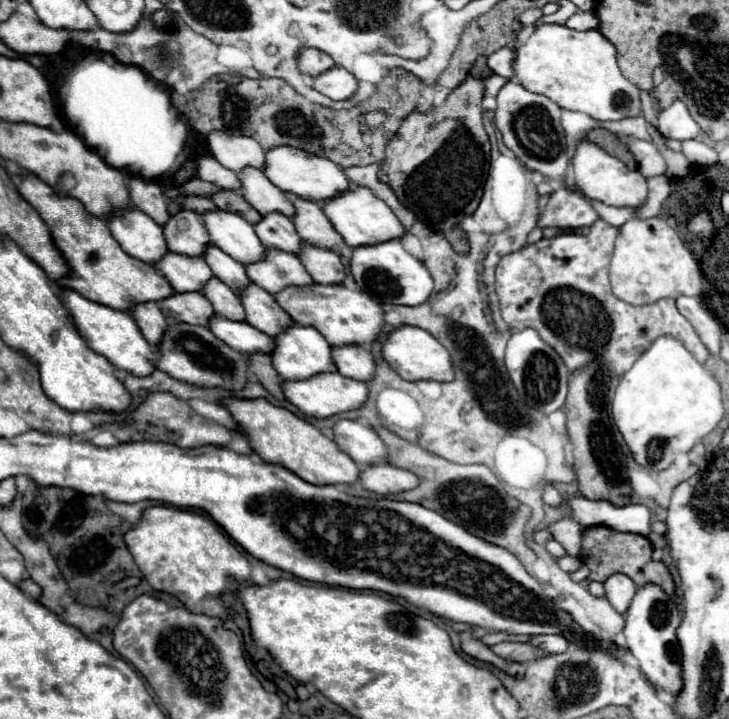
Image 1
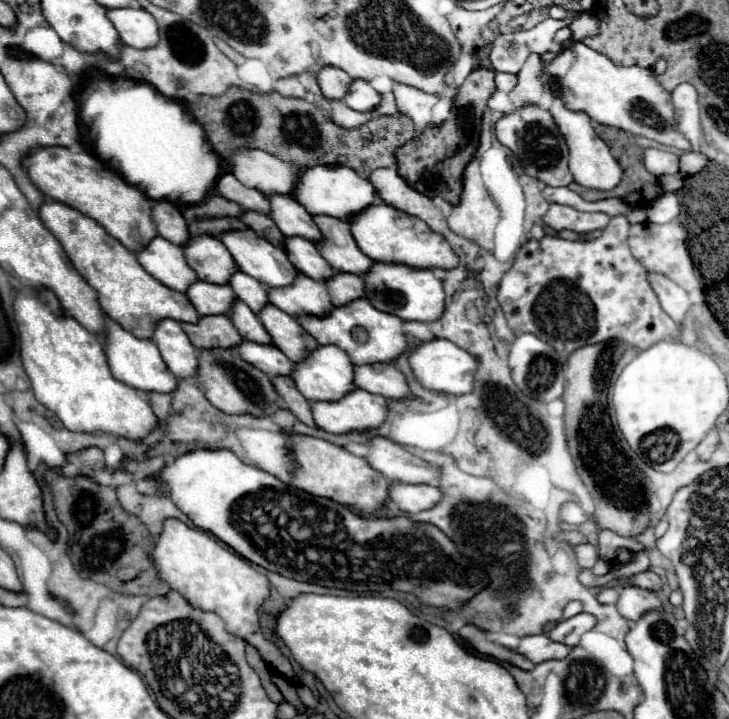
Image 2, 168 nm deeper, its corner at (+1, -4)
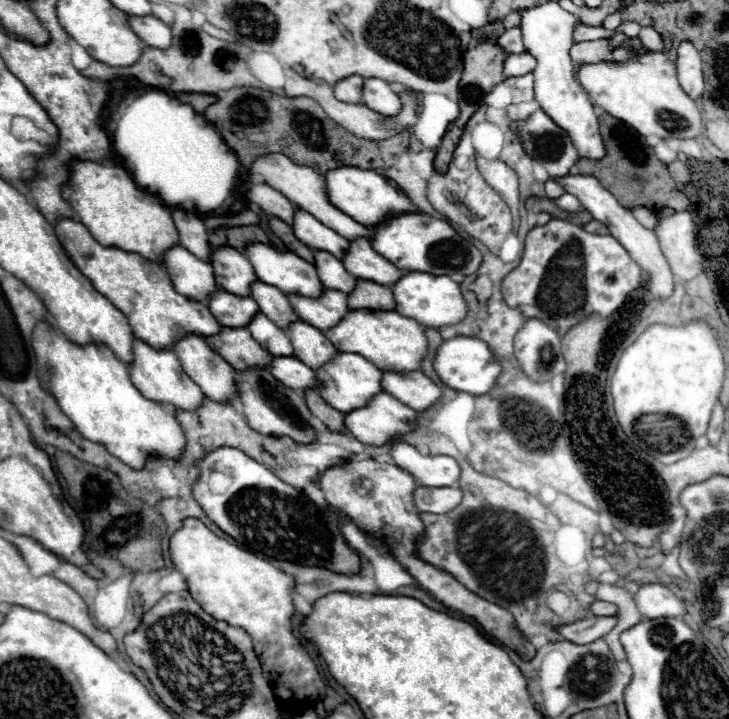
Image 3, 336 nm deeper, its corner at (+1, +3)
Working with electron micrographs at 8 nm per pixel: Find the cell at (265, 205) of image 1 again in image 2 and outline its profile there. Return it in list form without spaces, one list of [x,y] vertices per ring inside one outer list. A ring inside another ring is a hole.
[[[267,195],[271,203],[269,217],[275,221],[279,231],[285,237],[305,237],[309,241],[315,241],[321,237],[317,225],[313,223],[313,217],[289,195]]]

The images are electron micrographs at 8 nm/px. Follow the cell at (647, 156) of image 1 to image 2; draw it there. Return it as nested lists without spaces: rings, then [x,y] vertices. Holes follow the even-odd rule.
[[[645,149],[643,163],[645,163],[645,169],[655,177],[663,177],[663,175],[679,171],[679,157],[659,149]]]

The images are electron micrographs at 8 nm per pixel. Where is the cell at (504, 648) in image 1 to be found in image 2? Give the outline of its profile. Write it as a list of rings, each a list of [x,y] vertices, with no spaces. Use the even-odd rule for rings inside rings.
[[[541,633],[541,635],[523,637],[515,651],[525,655],[533,663],[543,663],[543,661],[549,661],[549,659],[563,659],[563,657],[567,657],[571,647],[555,643],[545,633]]]

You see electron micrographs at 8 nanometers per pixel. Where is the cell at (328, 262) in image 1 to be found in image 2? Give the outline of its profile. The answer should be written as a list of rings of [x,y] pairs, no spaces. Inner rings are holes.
[[[337,271],[331,275],[331,279],[325,279],[323,283],[335,307],[345,305],[357,297],[363,297],[363,279],[359,275]]]

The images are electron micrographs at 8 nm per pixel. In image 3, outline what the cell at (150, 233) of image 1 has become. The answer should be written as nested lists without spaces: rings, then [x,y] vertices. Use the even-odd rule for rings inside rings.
[[[173,246],[167,250],[165,268],[169,270],[175,290],[189,300],[209,302],[211,294],[217,290],[211,264],[195,258],[183,246]]]

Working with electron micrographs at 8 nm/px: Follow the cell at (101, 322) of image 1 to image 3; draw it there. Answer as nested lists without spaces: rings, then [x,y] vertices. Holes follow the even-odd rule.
[[[135,340],[133,344],[133,352],[135,352],[135,360],[129,366],[129,374],[131,374],[131,382],[135,384],[135,388],[147,396],[153,402],[161,402],[161,404],[171,404],[177,410],[195,410],[199,408],[199,404],[203,404],[205,394],[201,392],[201,388],[183,372],[179,358],[175,356],[173,350],[155,350],[149,344],[145,344],[143,340]]]

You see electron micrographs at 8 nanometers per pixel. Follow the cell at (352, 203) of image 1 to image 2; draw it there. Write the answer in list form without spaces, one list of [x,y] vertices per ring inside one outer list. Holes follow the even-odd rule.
[[[373,201],[363,211],[351,215],[347,223],[351,227],[351,235],[355,235],[355,243],[359,243],[359,249],[373,261],[403,263],[419,269],[453,269],[459,265],[459,257],[451,251],[449,243],[441,235],[433,233],[421,219],[397,211],[383,201]]]

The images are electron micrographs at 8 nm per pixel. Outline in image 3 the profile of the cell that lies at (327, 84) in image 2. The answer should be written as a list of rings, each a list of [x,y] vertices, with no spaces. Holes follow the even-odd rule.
[[[349,76],[349,78],[335,84],[335,96],[347,104],[359,104],[363,98],[361,92],[363,92],[363,78],[361,76]]]

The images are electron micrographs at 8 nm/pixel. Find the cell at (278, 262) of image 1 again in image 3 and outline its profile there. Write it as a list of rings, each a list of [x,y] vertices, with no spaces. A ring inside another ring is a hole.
[[[323,290],[321,298],[305,298],[291,294],[289,302],[295,306],[295,312],[301,316],[303,322],[327,332],[347,316],[347,294],[339,290]]]

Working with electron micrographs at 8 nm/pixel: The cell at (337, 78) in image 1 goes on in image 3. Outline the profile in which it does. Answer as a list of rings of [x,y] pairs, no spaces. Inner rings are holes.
[[[369,78],[363,86],[363,102],[371,110],[383,114],[383,116],[397,116],[401,112],[401,100],[399,96],[389,88],[385,80]]]

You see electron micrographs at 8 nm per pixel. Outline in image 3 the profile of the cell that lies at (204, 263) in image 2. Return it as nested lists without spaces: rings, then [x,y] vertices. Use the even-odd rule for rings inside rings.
[[[231,246],[217,248],[211,254],[211,264],[215,270],[217,284],[225,292],[231,292],[235,296],[251,294],[251,284],[257,280],[257,274],[245,254]]]

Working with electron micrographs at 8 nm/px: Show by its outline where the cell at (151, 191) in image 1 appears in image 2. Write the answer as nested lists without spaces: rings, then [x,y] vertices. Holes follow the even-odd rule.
[[[157,201],[151,209],[151,219],[155,223],[155,229],[161,237],[175,245],[183,245],[189,239],[187,223],[179,213],[179,207],[169,201]]]

